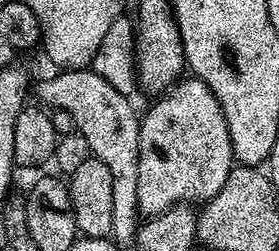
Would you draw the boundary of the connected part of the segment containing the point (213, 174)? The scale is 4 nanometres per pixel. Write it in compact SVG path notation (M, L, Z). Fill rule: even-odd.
M184 77L174 89L152 102L139 123L137 204L143 216L164 214L179 203L209 201L221 192L233 165L229 128L221 104L200 78Z

